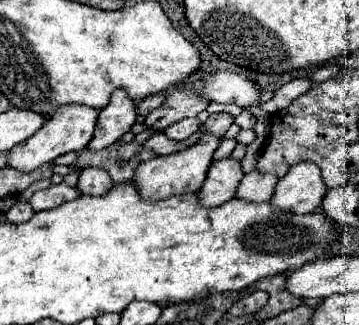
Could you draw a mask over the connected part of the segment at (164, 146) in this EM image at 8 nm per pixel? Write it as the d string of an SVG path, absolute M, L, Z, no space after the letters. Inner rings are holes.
M158 132L158 134L154 134L152 138L146 140L146 148L154 150L156 154L174 154L174 152L180 152L180 150L192 146L192 144L196 144L196 140L190 140L188 138L184 142L176 142L176 140L166 138L164 132Z

